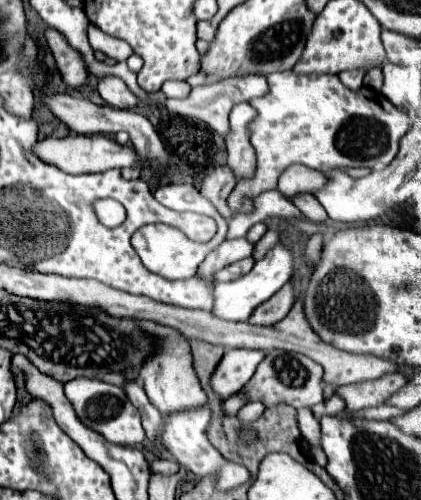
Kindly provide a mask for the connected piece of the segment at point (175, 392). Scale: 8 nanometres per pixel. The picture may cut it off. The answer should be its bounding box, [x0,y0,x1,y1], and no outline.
[140,321,206,415]

